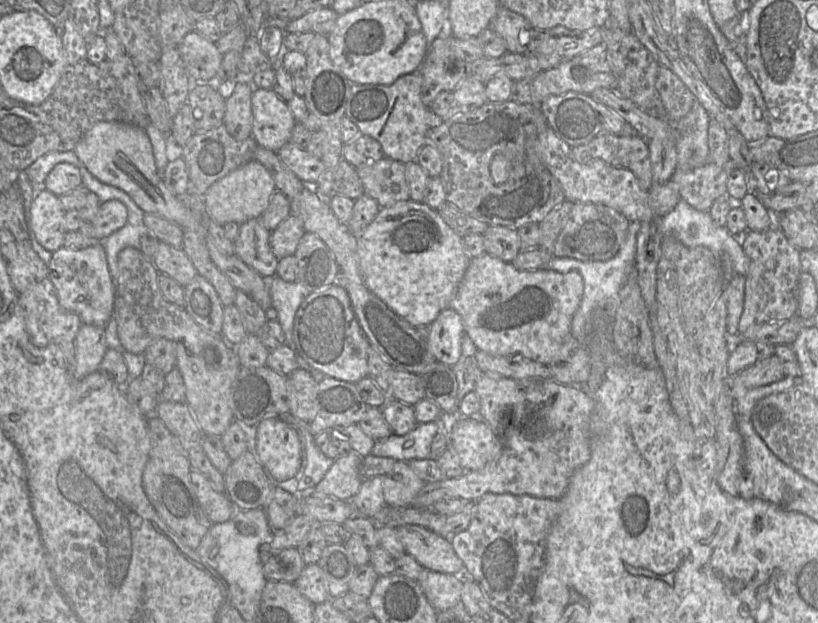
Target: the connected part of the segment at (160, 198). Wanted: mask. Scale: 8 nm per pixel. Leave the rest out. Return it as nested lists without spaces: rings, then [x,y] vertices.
[[[99,122],[81,138],[74,153],[100,182],[126,192],[144,213],[153,213],[177,224],[188,225],[188,209],[157,174],[151,141],[144,130],[123,122]]]

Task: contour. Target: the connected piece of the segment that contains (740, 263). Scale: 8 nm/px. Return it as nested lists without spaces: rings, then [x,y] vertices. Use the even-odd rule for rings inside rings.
[[[680,200],[672,211],[654,219],[653,225],[661,236],[672,235],[686,246],[703,246],[716,254],[728,255],[732,261],[733,272],[737,275],[747,274],[749,259],[741,245],[741,241],[737,235],[731,234],[725,225],[715,223],[708,210],[697,210],[684,200]]]

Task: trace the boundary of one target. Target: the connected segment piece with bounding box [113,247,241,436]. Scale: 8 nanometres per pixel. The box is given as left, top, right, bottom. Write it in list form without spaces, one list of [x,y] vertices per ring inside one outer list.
[[[123,249],[117,258],[113,318],[123,348],[143,354],[150,343],[166,339],[175,343],[176,368],[183,377],[186,404],[206,436],[222,436],[234,422],[232,410],[233,382],[241,367],[235,347],[220,334],[198,325],[183,307],[168,302],[158,286],[159,271],[139,249]]]

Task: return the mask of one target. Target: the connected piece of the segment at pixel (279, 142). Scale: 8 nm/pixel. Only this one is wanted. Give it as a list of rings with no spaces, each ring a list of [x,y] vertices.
[[[254,89],[251,96],[251,108],[253,115],[252,138],[257,146],[277,151],[290,142],[292,129],[297,122],[286,101],[281,99],[272,89]]]

